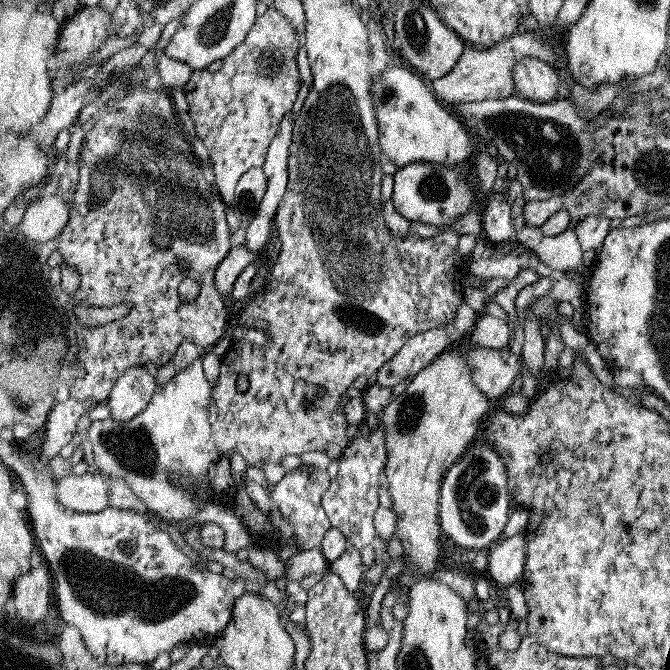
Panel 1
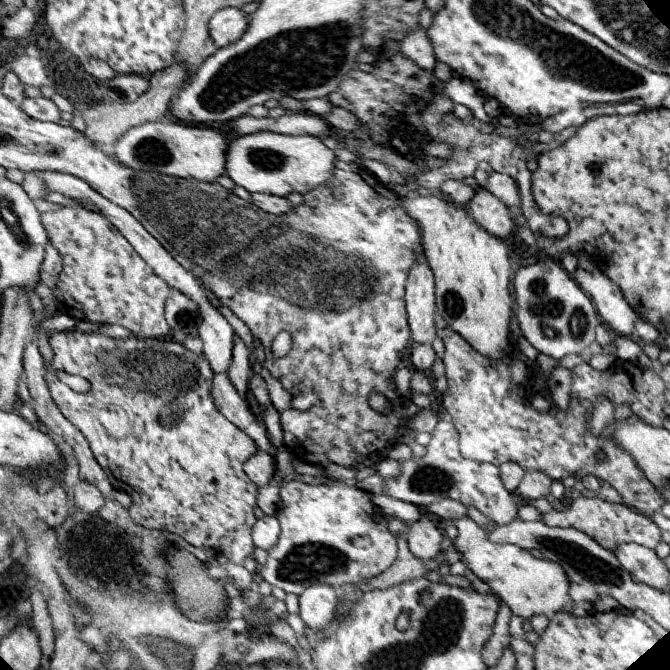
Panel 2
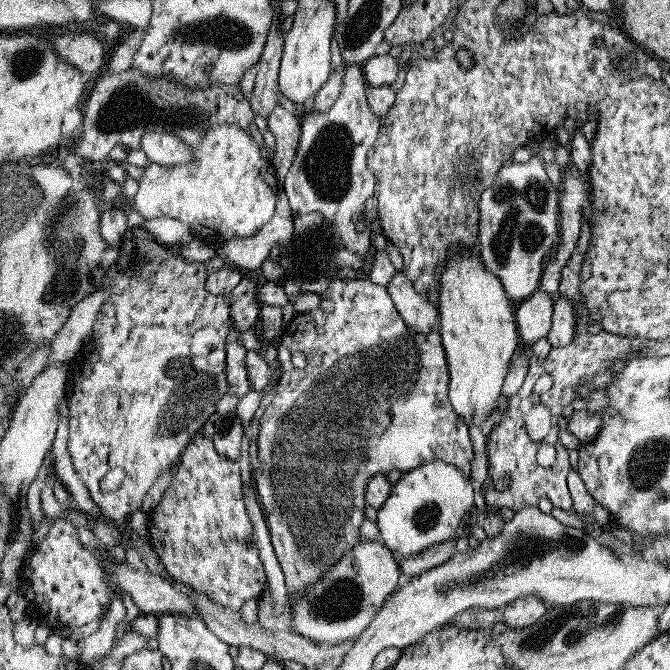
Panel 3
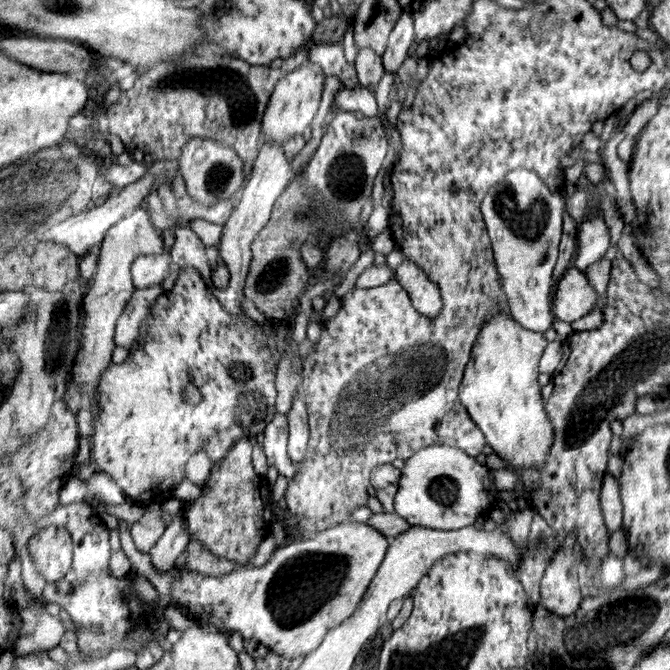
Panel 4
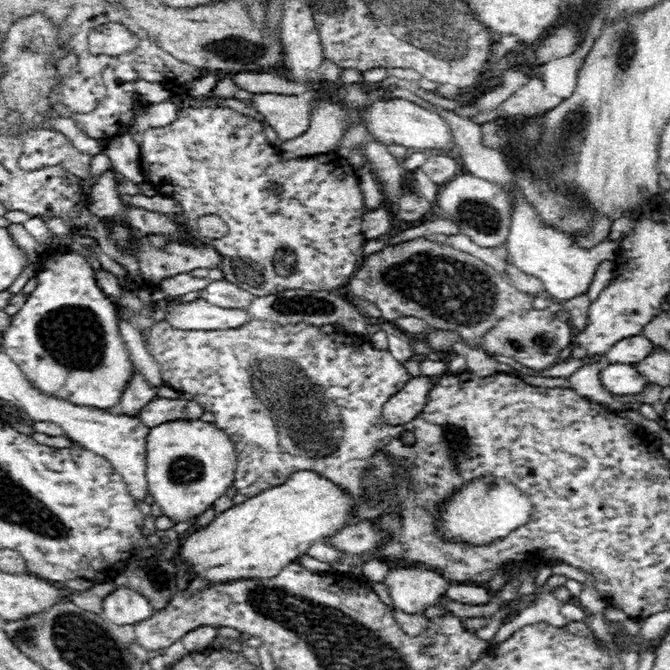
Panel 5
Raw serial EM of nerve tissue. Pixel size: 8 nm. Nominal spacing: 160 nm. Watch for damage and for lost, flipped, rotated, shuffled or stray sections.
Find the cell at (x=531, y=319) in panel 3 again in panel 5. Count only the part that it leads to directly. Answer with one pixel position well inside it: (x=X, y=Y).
(x=412, y=588)

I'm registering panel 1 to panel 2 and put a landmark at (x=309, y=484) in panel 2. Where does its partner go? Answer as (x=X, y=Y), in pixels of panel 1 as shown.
(x=213, y=404)

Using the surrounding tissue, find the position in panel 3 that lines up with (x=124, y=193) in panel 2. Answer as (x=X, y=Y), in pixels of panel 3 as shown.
(x=292, y=592)

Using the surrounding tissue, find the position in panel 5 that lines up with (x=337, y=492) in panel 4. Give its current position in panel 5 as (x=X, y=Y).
(x=172, y=354)

